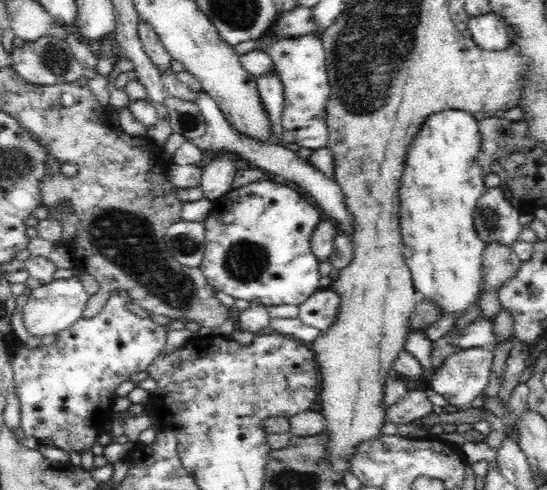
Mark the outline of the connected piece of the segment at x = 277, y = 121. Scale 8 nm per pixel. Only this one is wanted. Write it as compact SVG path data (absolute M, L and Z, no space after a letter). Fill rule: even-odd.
M276 72L265 74L257 80L257 88L261 95L261 105L265 109L265 114L271 119L273 133L278 137L280 145L283 142L282 112L284 101L284 86Z

